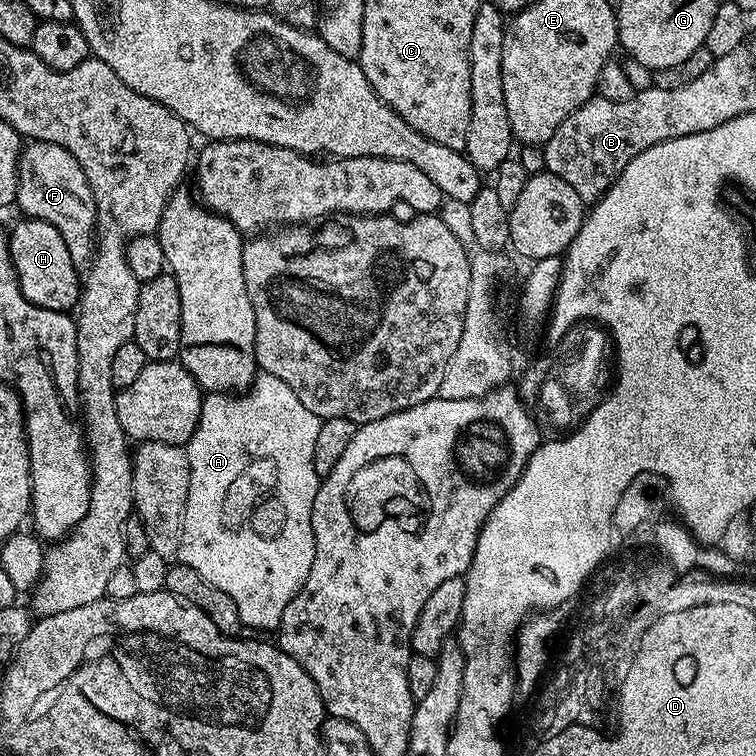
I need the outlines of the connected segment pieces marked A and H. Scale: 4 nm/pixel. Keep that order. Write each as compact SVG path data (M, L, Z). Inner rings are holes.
M260 372L252 381L251 388L243 394L225 394L216 392L204 396L204 405L200 411L200 421L194 434L186 445L188 461L190 462L190 490L186 498L184 511L184 525L182 526L182 546L178 557L179 563L190 566L190 570L198 570L210 586L218 586L234 598L234 606L238 606L238 618L245 629L272 628L279 629L282 614L286 614L286 606L302 590L306 578L310 578L310 566L314 566L316 543L314 542L314 526L312 525L312 511L314 498L320 489L322 477L314 470L314 441L318 439L318 430L322 421L319 416L310 414L306 406L298 399L298 394L282 382L282 378L274 378L274 374Z
M20 218L8 237L10 258L14 262L14 270L18 278L18 286L22 294L34 306L42 306L46 310L71 313L77 307L82 291L82 276L77 265L70 258L70 250L66 250L66 242L62 242L62 234L50 226L50 222Z

